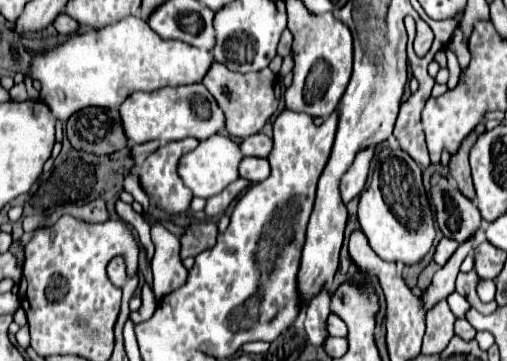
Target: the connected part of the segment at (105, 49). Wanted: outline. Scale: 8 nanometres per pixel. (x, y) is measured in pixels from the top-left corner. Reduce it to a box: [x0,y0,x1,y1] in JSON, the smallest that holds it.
[29,16,215,120]

